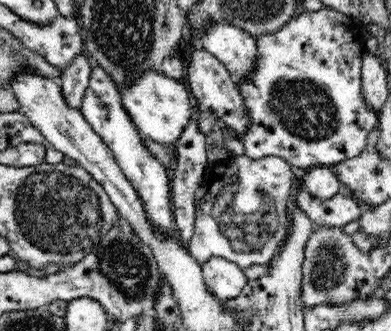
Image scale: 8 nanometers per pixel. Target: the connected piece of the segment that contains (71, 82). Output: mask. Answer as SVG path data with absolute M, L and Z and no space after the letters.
M81 50L79 56L73 62L69 62L67 68L61 72L63 98L75 110L80 110L93 65L95 63Z

